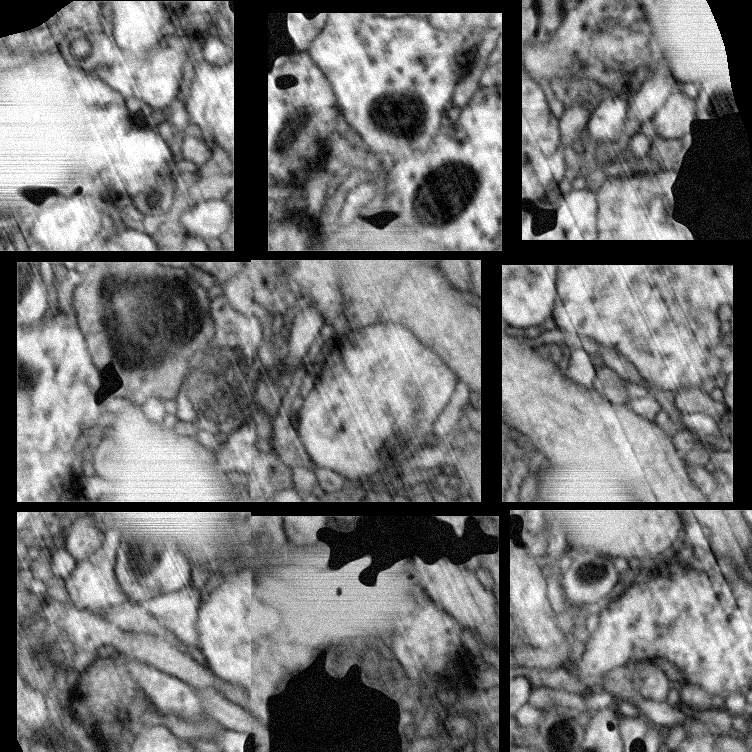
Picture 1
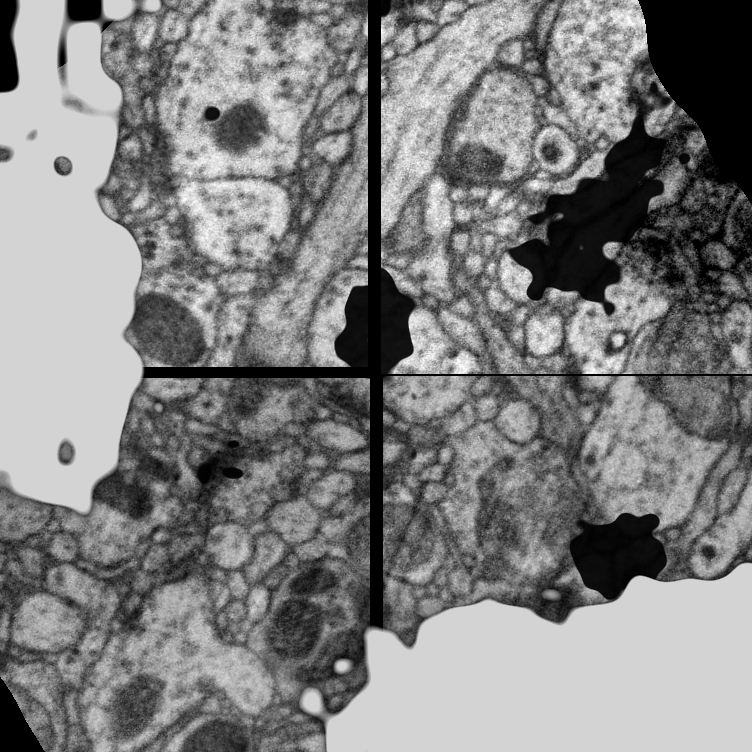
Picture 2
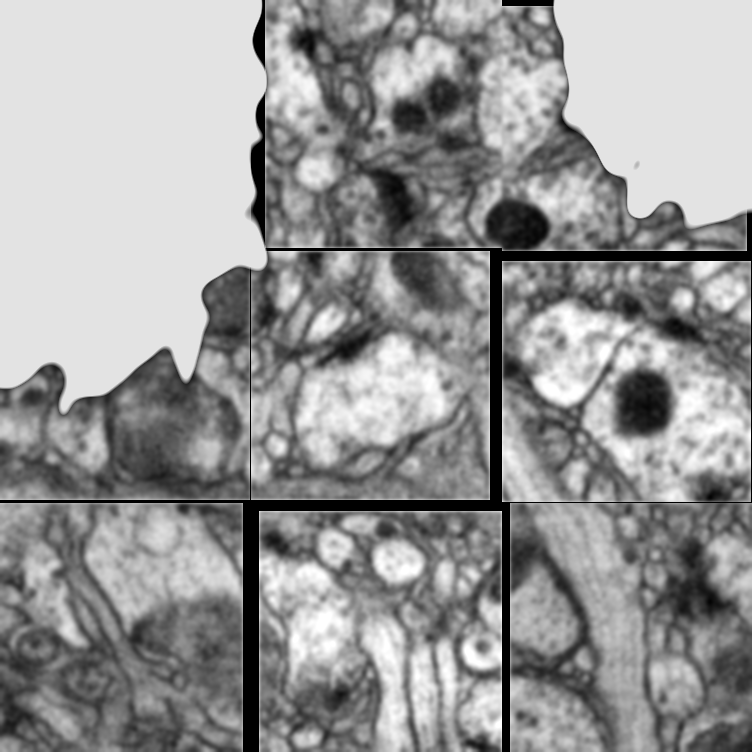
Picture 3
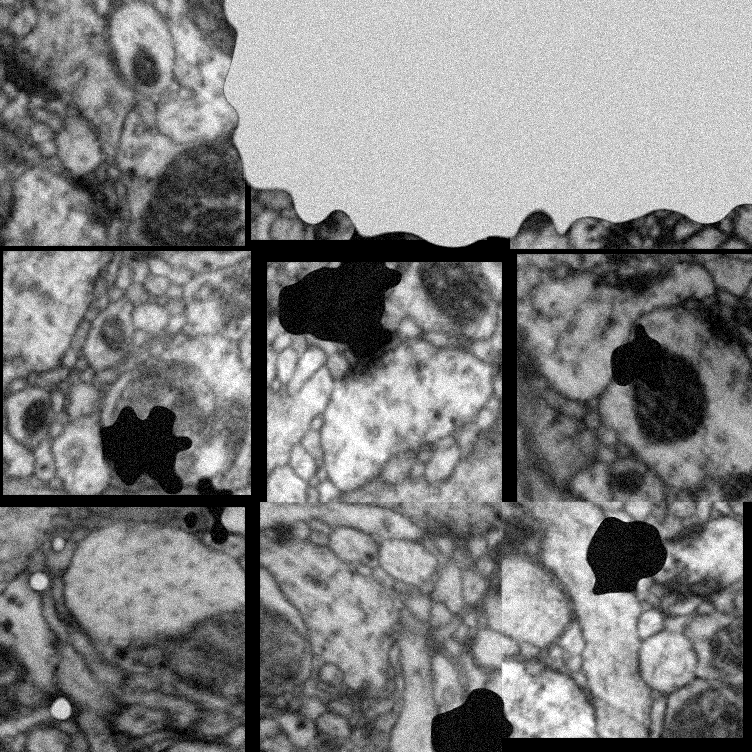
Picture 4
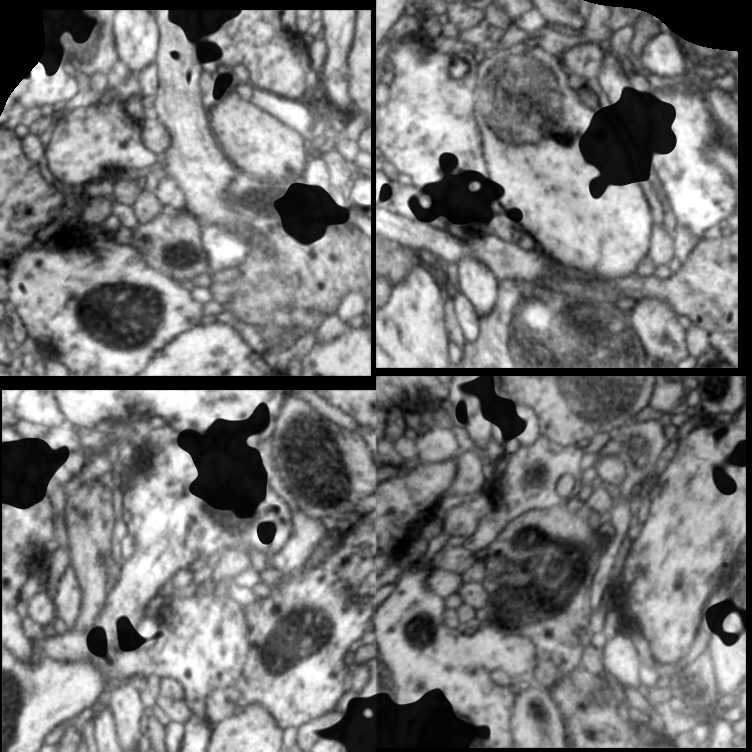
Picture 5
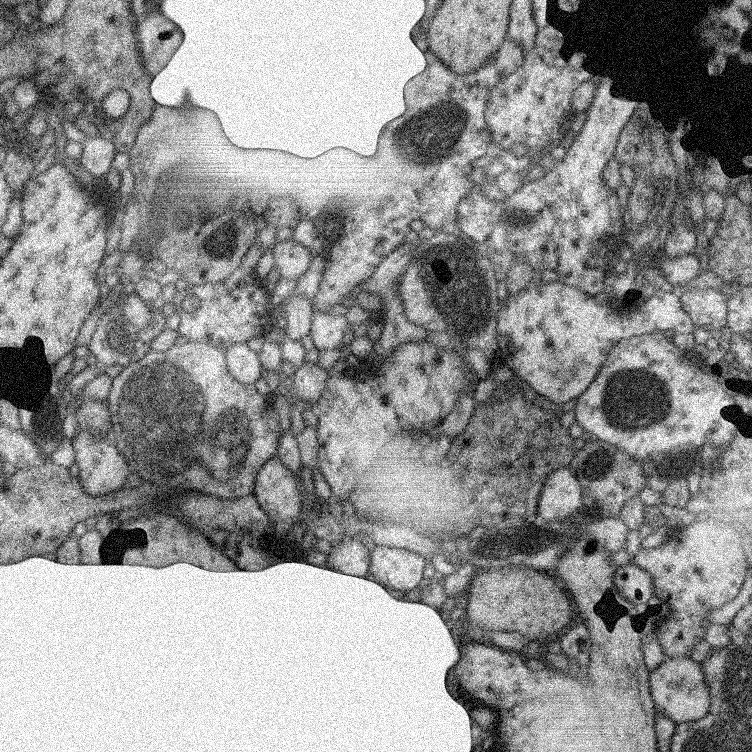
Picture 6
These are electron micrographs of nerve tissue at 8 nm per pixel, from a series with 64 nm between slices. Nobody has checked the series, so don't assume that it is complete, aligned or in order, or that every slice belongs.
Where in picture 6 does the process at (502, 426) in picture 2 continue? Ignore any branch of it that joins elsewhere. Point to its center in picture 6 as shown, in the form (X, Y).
(277, 490)

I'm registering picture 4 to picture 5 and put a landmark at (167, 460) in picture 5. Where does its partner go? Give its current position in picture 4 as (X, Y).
(589, 241)

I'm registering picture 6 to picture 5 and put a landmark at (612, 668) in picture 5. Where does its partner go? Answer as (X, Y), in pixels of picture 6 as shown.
(105, 138)

